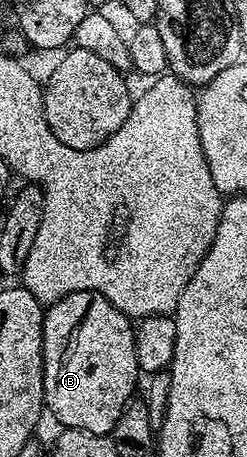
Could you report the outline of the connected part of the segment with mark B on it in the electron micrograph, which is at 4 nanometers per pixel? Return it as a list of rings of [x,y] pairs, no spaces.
[[[93,290],[70,292],[45,309],[42,328],[44,405],[47,413],[52,413],[61,422],[61,427],[111,435],[124,412],[124,407],[133,401],[136,377],[141,377],[142,374],[138,360],[134,356],[135,335],[133,319],[114,308],[114,304],[106,300],[106,296]]]

